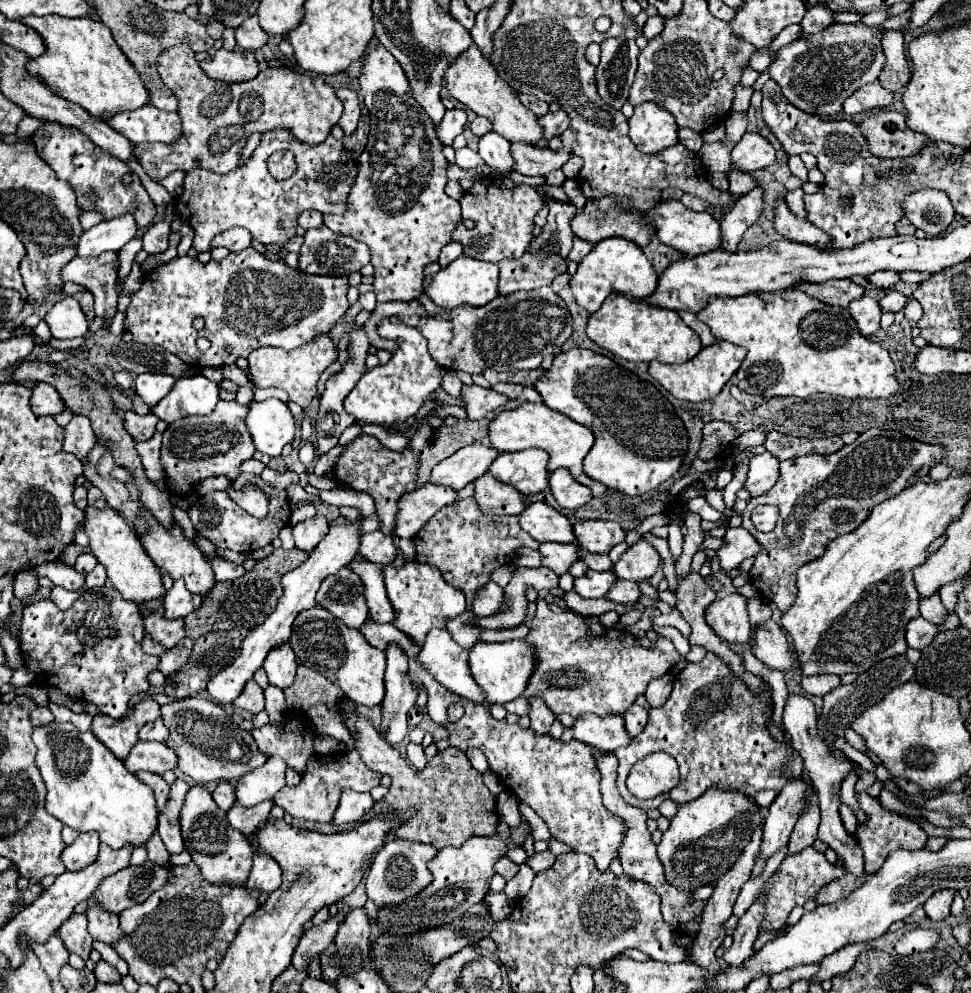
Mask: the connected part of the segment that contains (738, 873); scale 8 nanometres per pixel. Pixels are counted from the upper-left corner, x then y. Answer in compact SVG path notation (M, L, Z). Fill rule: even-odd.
M756 826L756 830L752 832L752 840L750 844L744 848L744 852L740 854L740 858L736 860L736 864L728 870L728 874L724 874L724 878L718 880L716 888L714 888L714 894L710 896L710 900L706 902L706 908L702 912L702 926L700 926L700 934L696 936L694 940L694 950L692 950L692 962L712 974L716 974L720 970L718 966L718 960L716 960L716 950L722 946L722 940L726 936L726 930L724 930L724 922L732 916L732 906L738 898L738 892L742 888L744 882L748 882L750 878L750 872L754 868L754 862L756 862L756 856L760 852L760 844L762 844L762 826Z

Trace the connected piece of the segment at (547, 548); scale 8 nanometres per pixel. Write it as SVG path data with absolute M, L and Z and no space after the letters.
M544 542L538 548L542 556L542 564L550 568L554 574L568 572L568 566L576 562L576 546L574 544L556 544L556 542Z

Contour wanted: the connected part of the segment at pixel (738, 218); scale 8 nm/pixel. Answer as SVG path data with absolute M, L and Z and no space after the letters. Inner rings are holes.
M752 190L746 196L742 196L730 212L726 212L720 218L720 232L722 232L722 244L720 248L726 252L736 252L736 246L748 226L756 222L760 216L760 210L764 208L762 204L762 194L760 190Z

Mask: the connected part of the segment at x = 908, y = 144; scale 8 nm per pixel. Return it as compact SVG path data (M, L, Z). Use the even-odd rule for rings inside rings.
M896 110L870 112L858 126L868 142L868 150L878 158L904 158L916 154L926 142L926 136L912 132Z

